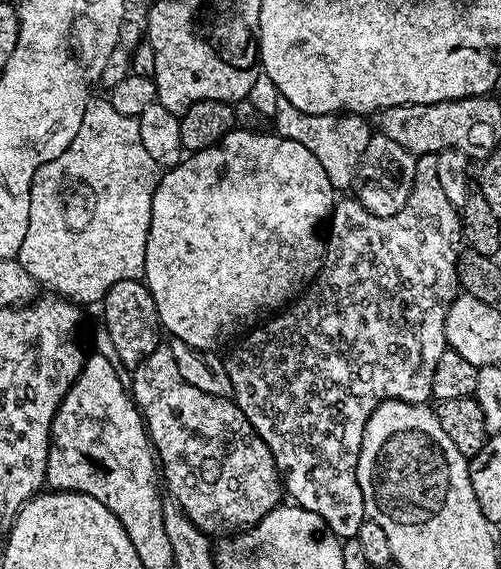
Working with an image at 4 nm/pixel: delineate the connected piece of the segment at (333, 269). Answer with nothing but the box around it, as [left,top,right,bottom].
[225,154,463,540]

